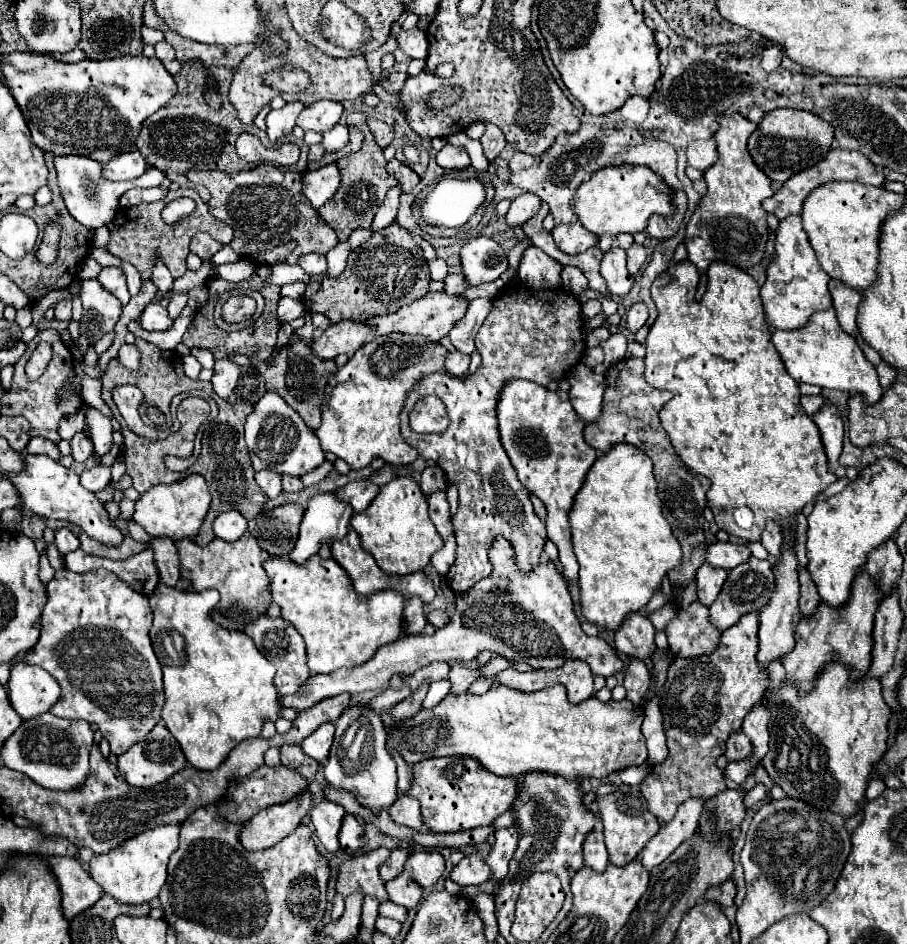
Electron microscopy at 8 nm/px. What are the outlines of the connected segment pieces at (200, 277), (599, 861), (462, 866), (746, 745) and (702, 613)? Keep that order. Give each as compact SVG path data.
M204 261L199 270L188 270L183 277L174 281L172 291L180 291L180 293L185 294L188 293L195 285L198 286L207 281L211 269L213 269L213 265L208 261Z
M591 830L587 834L583 842L583 856L585 856L585 864L591 866L595 872L605 872L609 864L609 854L607 854L601 830Z
M467 854L453 870L451 880L455 880L461 886L477 886L485 880L489 880L491 872L485 860L479 854Z
M733 732L733 736L729 736L729 740L725 742L725 756L727 760L741 760L741 758L747 758L751 754L753 746L751 746L751 740L741 732Z
M695 600L689 608L679 608L675 618L665 626L667 644L673 656L693 658L710 654L717 648L721 632L709 622L707 608Z

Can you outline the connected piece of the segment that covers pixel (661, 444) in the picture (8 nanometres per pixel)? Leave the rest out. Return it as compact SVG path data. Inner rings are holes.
M625 358L617 362L613 368L605 372L605 382L607 388L605 388L601 420L595 420L593 424L585 426L585 440L589 446L601 452L607 452L615 444L627 442L641 448L651 458L659 486L659 498L663 504L663 516L671 524L671 530L683 550L681 564L669 574L673 590L679 592L689 580L695 578L697 568L705 562L705 550L701 548L701 544L705 544L703 510L707 506L705 494L709 490L709 480L701 474L691 472L677 456L675 448L671 446L665 430L659 424L659 410L673 394L665 390L655 390L645 382L641 358Z

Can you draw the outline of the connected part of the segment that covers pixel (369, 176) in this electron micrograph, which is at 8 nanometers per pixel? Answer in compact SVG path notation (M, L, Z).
M353 112L347 116L345 122L347 122L347 126L359 128L363 132L365 140L363 140L361 150L357 150L355 154L347 154L345 158L335 162L339 166L339 172L341 172L341 188L337 188L333 198L319 210L319 216L335 230L339 242L347 242L349 234L357 228L369 228L371 220L375 216L375 210L383 202L387 190L397 186L397 180L393 176L389 176L385 170L387 162L383 158L383 148L379 148L375 144L373 134L369 132L369 128L365 124L365 114Z

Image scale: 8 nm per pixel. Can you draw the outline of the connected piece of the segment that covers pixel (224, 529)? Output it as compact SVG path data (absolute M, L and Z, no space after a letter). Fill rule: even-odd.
M223 512L213 522L213 530L217 538L233 542L247 530L247 520L241 516L241 512Z

